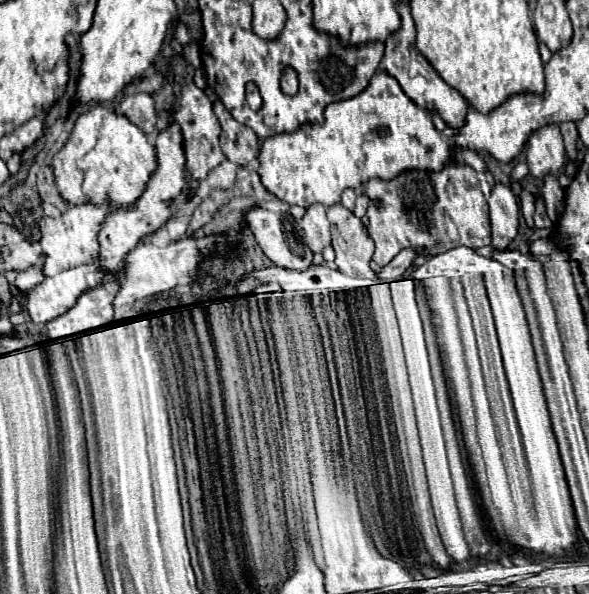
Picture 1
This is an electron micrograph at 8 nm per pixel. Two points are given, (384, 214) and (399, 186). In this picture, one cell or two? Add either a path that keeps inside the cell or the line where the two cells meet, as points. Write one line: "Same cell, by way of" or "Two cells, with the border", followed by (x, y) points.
Same cell, by way of (393, 210)

